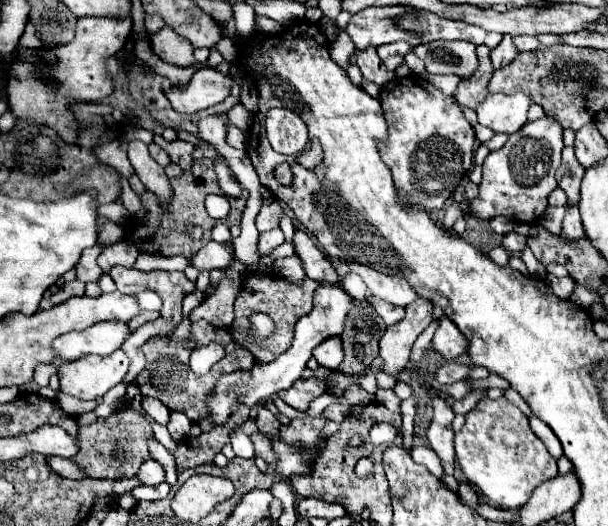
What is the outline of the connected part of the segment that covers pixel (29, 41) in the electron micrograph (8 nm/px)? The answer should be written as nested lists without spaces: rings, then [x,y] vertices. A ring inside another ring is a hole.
[[[31,22],[27,24],[27,30],[25,30],[25,34],[23,34],[23,38],[21,38],[21,42],[19,42],[17,48],[41,48],[41,42],[39,42],[39,38],[37,38],[35,28],[33,28]]]

